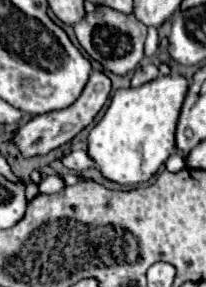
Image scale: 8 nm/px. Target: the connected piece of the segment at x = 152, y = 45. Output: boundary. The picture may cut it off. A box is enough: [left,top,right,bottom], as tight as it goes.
[144,28,158,58]

